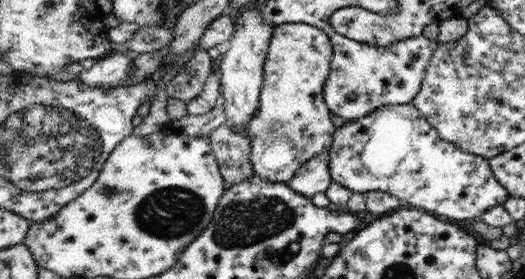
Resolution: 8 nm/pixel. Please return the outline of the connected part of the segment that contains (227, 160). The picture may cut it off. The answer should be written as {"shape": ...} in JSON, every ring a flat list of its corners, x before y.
{"shape":[[226,123,213,129,208,137,212,142,218,170,228,185,242,183,254,175,250,158,252,138,235,133]]}

